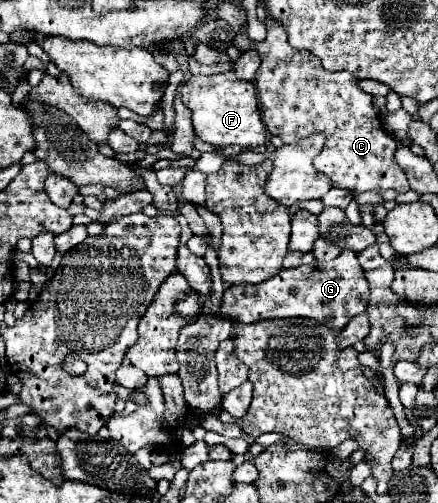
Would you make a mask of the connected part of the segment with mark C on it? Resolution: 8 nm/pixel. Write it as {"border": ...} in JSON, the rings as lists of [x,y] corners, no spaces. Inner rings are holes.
{"border":[[[267,17],[265,25],[267,25],[267,39],[265,41],[255,43],[247,37],[245,31],[241,31],[235,37],[235,47],[239,47],[241,51],[255,47],[261,55],[261,65],[255,75],[255,85],[257,85],[259,99],[263,105],[261,111],[263,111],[263,121],[265,121],[267,129],[273,135],[279,135],[283,139],[283,143],[293,143],[295,139],[307,137],[311,133],[325,133],[327,141],[325,141],[323,151],[317,157],[317,169],[331,179],[333,187],[347,189],[355,195],[367,193],[367,191],[383,193],[385,189],[393,189],[397,193],[409,191],[407,175],[399,167],[399,163],[395,161],[395,151],[397,151],[399,143],[383,129],[381,117],[379,117],[377,109],[373,107],[373,97],[357,87],[357,81],[353,79],[353,75],[349,75],[349,71],[329,73],[323,69],[321,61],[311,51],[293,49],[287,41],[285,29],[277,21]]]}

